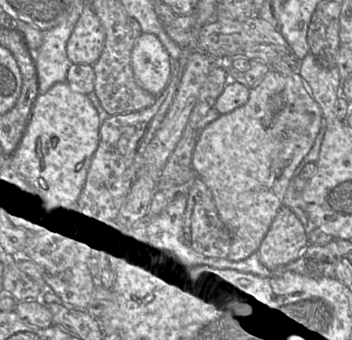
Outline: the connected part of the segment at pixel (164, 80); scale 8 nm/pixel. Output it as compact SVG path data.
M142 33L132 49L131 65L136 80L156 98L169 83L171 61L158 37L151 33Z

